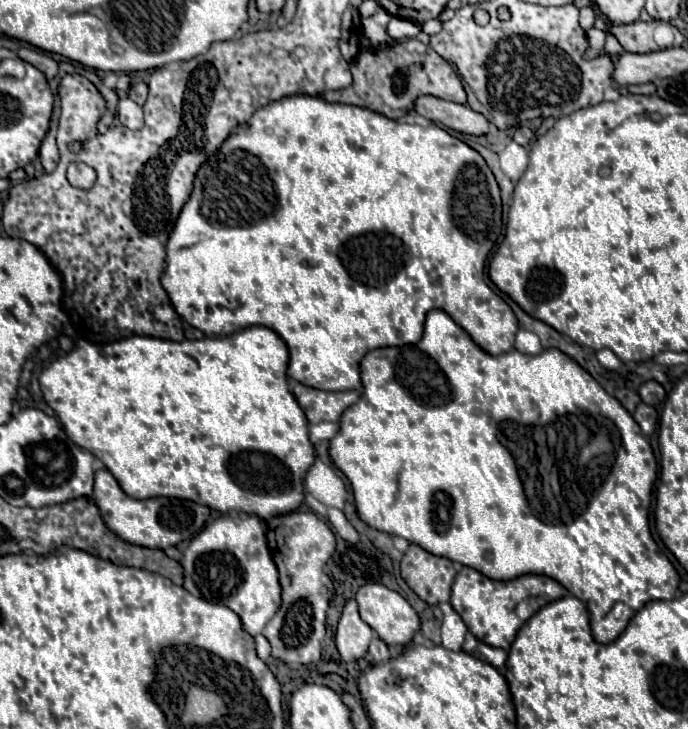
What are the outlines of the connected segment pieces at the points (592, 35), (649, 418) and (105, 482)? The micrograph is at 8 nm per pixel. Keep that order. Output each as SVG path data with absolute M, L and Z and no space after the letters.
M592 27L588 33L588 49L584 53L584 59L594 59L597 56L606 54L604 44L606 40L606 31L600 31L596 27Z
M640 403L640 405L636 407L634 419L636 419L636 423L640 425L640 429L642 429L644 435L652 435L652 433L656 431L658 413L656 413L654 407L650 407L650 405L646 405L646 403Z
M106 469L98 471L94 477L92 499L96 501L102 513L102 519L112 533L116 533L120 539L132 545L150 547L150 549L166 549L196 537L210 517L210 509L194 501L182 501L182 499L170 499L170 497L152 497L144 501L132 499L120 489L114 475Z

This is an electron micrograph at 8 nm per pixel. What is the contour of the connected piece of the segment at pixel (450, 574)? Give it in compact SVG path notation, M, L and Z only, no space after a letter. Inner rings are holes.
M410 545L402 563L400 573L408 587L428 605L450 601L452 583L456 577L450 559L430 555L418 545Z

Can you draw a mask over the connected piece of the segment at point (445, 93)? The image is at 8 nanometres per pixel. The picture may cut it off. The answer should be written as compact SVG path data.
M416 39L396 41L386 49L364 51L350 63L350 69L354 75L354 83L340 91L324 91L322 97L326 101L366 107L390 119L400 119L400 111L412 111L416 99L422 95L434 95L462 105L466 103L466 93L458 73L450 67L448 61L432 51L430 45L424 45Z

